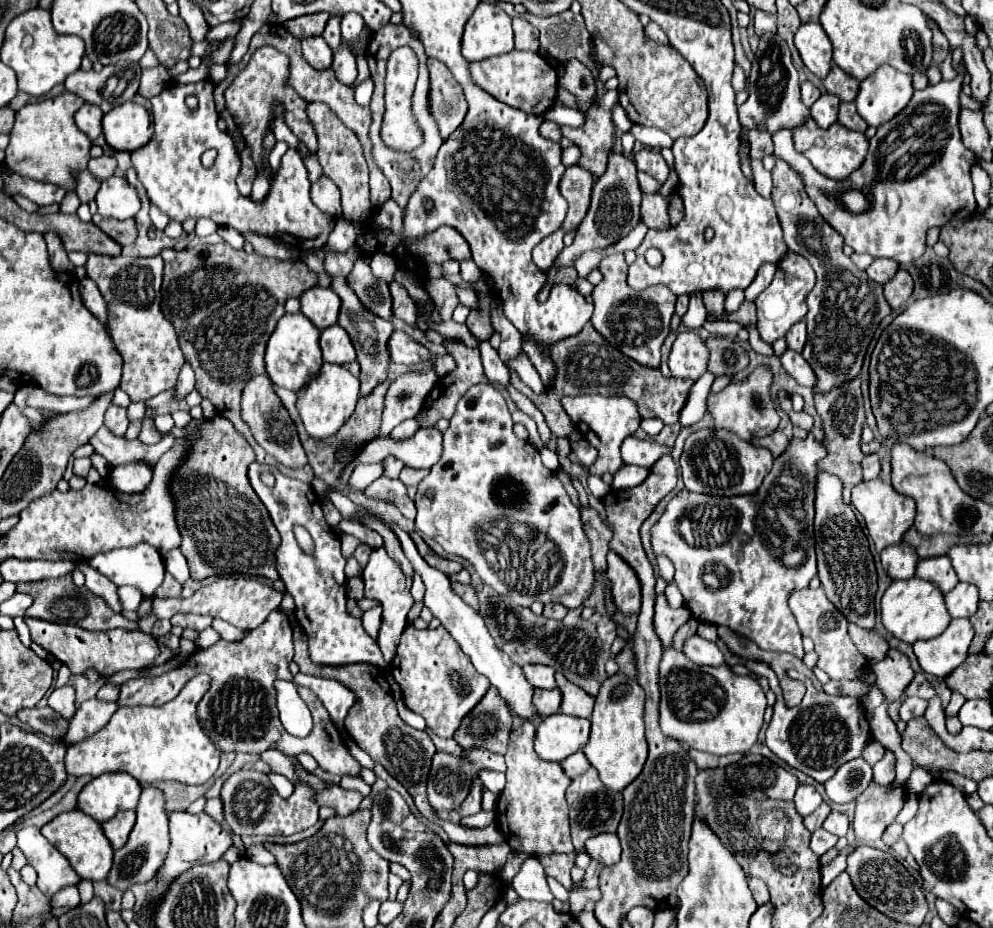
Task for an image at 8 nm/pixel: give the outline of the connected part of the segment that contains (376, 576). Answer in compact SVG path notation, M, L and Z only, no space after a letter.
M374 548L372 554L370 554L370 560L364 568L364 574L362 574L362 580L366 584L366 598L374 598L378 600L382 606L382 623L380 626L380 632L378 632L377 643L382 652L384 660L387 663L391 663L396 655L396 648L400 640L400 634L402 630L406 628L406 614L408 610L412 608L414 600L410 596L410 590L406 588L406 578L400 570L400 566L390 560L390 556L386 554L384 548Z

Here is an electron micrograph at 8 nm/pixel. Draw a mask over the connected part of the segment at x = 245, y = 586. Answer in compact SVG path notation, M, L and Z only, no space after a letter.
M220 578L210 586L204 586L200 590L196 590L191 597L183 598L157 598L153 599L152 608L158 620L152 628L152 636L158 638L160 634L166 634L170 630L170 619L177 613L193 613L193 614L206 614L212 618L222 618L226 622L230 622L236 628L242 630L252 630L256 626L260 626L266 616L280 606L282 602L282 592L274 590L272 586L256 580L256 578Z

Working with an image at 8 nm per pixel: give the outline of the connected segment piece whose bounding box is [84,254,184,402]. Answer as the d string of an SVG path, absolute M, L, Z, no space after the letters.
M88 254L86 262L86 276L92 278L102 292L106 304L108 304L108 328L112 342L116 350L124 358L124 372L120 388L130 396L132 402L140 402L146 398L156 396L162 390L170 390L176 384L178 372L184 364L182 350L178 346L178 336L174 328L170 328L170 322L162 316L160 310L160 286L162 286L162 272L164 272L164 260L160 256L154 258L134 258L134 256L98 256Z

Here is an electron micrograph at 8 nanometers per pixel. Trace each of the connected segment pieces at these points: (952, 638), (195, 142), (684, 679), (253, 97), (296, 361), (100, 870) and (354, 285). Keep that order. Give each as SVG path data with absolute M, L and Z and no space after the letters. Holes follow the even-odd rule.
M952 620L940 636L914 642L914 654L924 672L946 678L966 660L972 636L974 630L968 620Z
M202 80L196 84L170 82L168 88L150 98L154 118L152 140L146 146L130 152L134 170L146 188L150 202L168 214L170 220L184 222L188 218L210 218L218 226L228 224L242 234L250 232L276 238L300 252L320 250L326 244L328 226L332 226L336 218L312 204L308 170L294 148L282 156L280 168L272 174L270 190L262 202L244 198L238 191L236 176L240 172L240 156L234 138L217 126L214 88L211 80ZM184 94L194 94L198 98L196 112L186 108ZM208 148L218 150L218 158L212 168L204 168L200 162L202 152Z
M674 648L664 650L660 662L660 726L670 738L708 754L746 754L758 740L766 710L766 696L750 676L732 674L730 666L698 666Z
M262 46L252 54L252 60L248 62L248 66L234 78L230 88L224 92L226 108L234 116L234 122L240 128L246 144L252 148L252 156L254 156L254 162L258 166L258 172L260 172L262 136L266 132L266 126L272 124L272 104L276 100L284 102L284 106L286 106L288 128L310 148L310 152L316 152L316 134L314 134L310 120L306 118L306 100L302 100L286 84L286 78L288 78L288 56L284 56L282 52L276 52L270 46Z
M300 312L284 314L272 332L266 346L266 374L276 386L298 392L308 380L312 380L322 366L322 352L318 346L320 330Z
M80 810L64 812L42 828L42 836L68 858L68 862L72 864L72 868L76 870L76 874L82 880L96 882L96 880L104 880L108 876L108 872L112 868L112 852L114 850L112 850L108 838L104 836L100 822L96 822L88 814L84 814Z
M358 258L350 276L348 276L350 288L356 292L360 302L374 312L380 318L392 316L392 298L388 292L388 284L382 280L376 280L370 272L370 266L364 258Z

